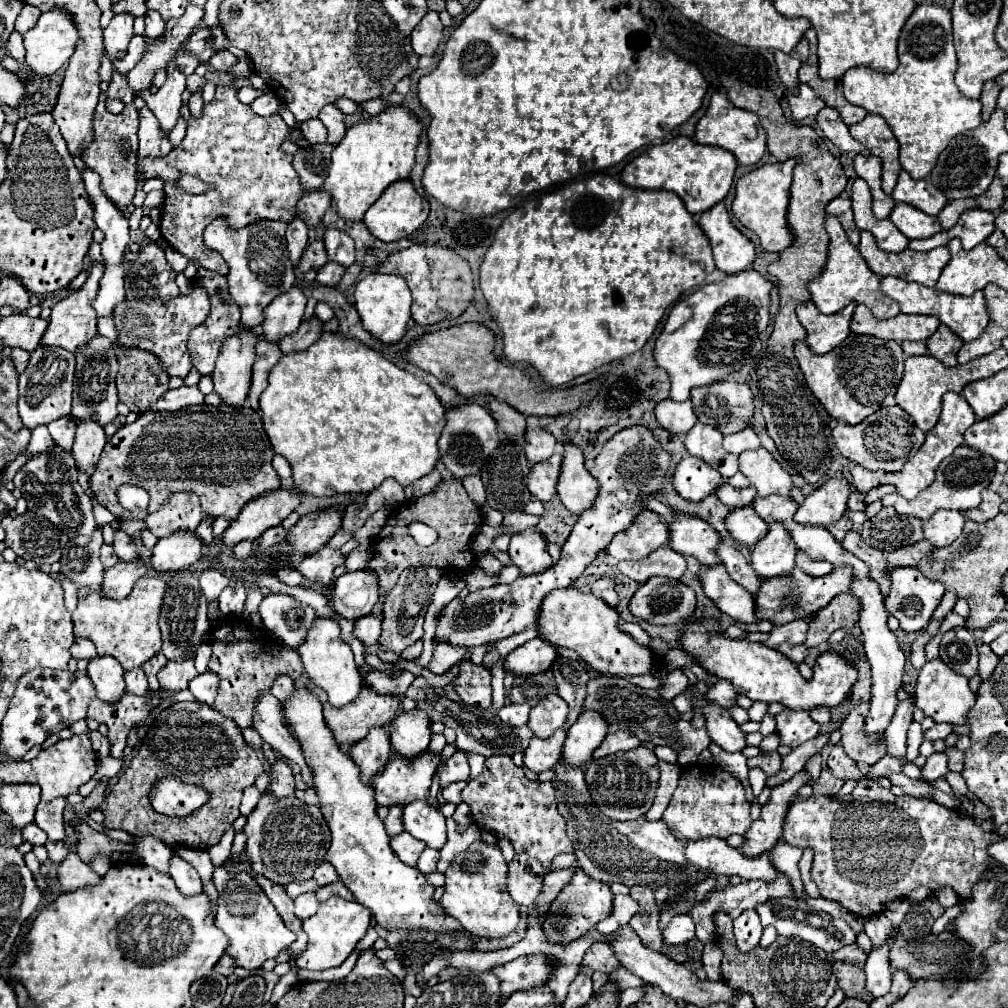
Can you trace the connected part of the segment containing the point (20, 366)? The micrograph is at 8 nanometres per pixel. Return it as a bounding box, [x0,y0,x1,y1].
[12,349,30,373]

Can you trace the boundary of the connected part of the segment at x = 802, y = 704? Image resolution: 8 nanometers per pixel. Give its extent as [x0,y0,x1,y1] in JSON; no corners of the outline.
[678,619,856,711]

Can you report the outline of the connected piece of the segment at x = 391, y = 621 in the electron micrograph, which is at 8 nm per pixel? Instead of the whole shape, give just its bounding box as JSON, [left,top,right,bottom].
[378,565,442,653]

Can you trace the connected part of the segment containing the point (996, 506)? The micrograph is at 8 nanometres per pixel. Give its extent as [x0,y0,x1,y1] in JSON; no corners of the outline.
[964,489,1002,523]

